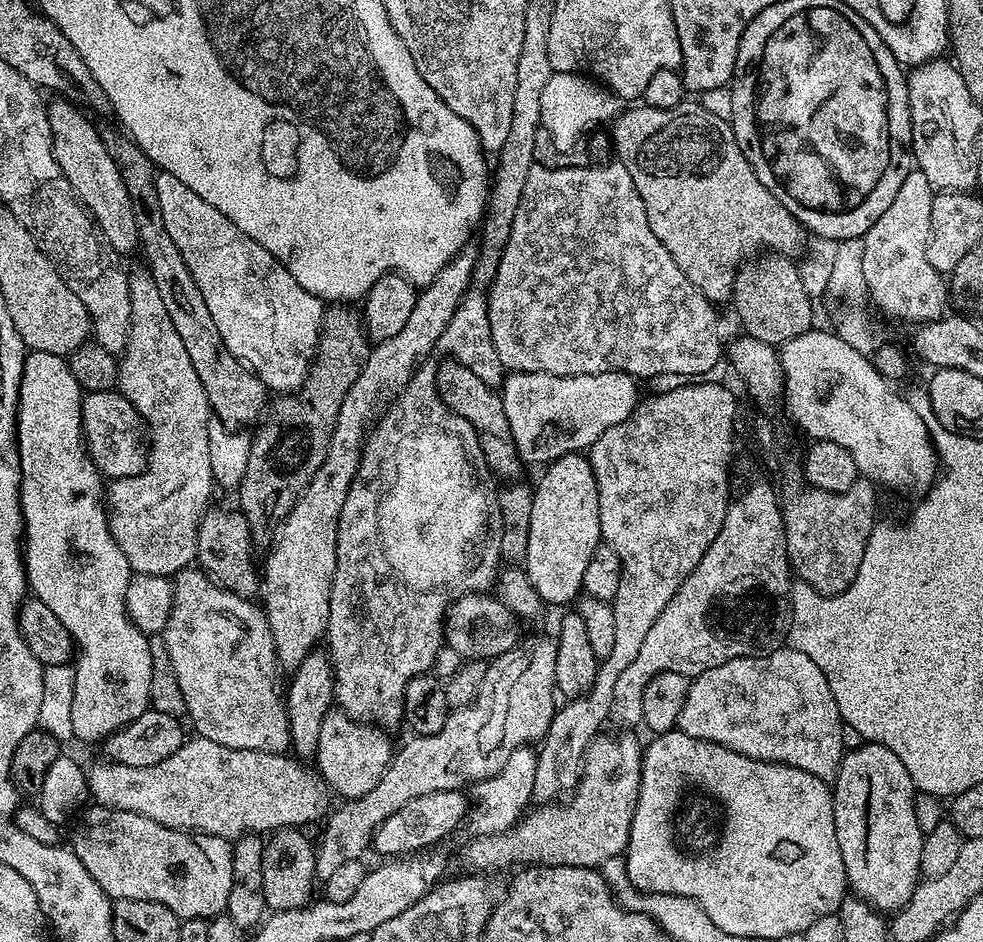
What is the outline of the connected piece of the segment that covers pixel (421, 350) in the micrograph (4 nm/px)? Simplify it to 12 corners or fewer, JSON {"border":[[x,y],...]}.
{"border":[[465,246],[371,345],[318,474],[271,537],[262,607],[295,670],[325,639],[370,429],[472,284]]}

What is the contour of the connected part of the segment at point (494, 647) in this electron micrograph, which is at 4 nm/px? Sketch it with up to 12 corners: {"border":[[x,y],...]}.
{"border":[[468,592],[444,613],[443,643],[491,662],[521,643],[517,617]]}

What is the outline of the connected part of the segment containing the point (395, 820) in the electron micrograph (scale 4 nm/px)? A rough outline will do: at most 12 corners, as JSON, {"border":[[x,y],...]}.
{"border":[[463,791],[410,798],[372,835],[384,858],[436,846],[470,812]]}

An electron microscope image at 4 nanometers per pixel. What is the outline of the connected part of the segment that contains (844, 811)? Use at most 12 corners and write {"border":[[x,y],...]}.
{"border":[[894,750],[831,785],[848,888],[877,911],[922,880],[918,789]]}

